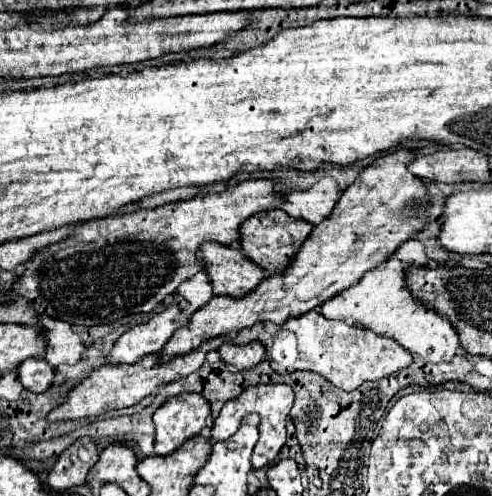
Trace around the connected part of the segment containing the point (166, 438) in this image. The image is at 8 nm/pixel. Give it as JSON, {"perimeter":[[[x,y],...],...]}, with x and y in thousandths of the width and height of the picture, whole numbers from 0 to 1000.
{"perimeter":[[[370,790],[337,806],[313,831],[317,859],[317,915],[337,919],[354,911],[382,883],[407,875],[427,839],[427,815],[411,794]]]}

